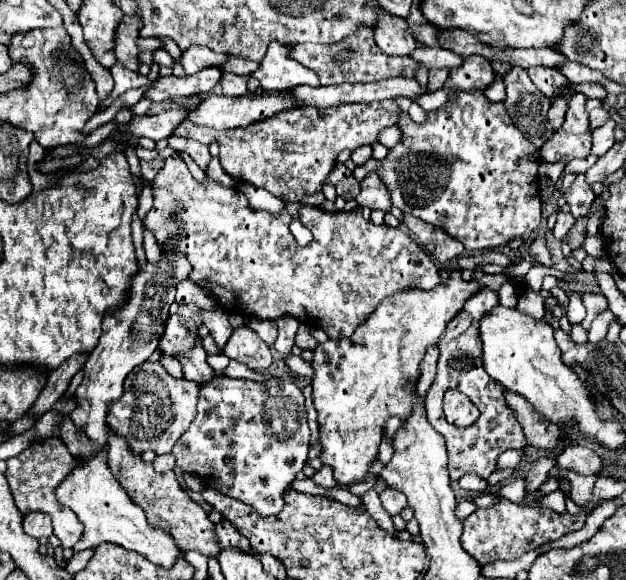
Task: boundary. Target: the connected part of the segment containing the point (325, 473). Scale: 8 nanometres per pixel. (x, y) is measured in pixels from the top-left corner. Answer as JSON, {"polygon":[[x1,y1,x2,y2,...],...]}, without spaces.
{"polygon":[[322,466,322,468,312,476,312,482,318,484,318,486,322,486,322,488,338,488,338,482,334,480,330,466]]}

